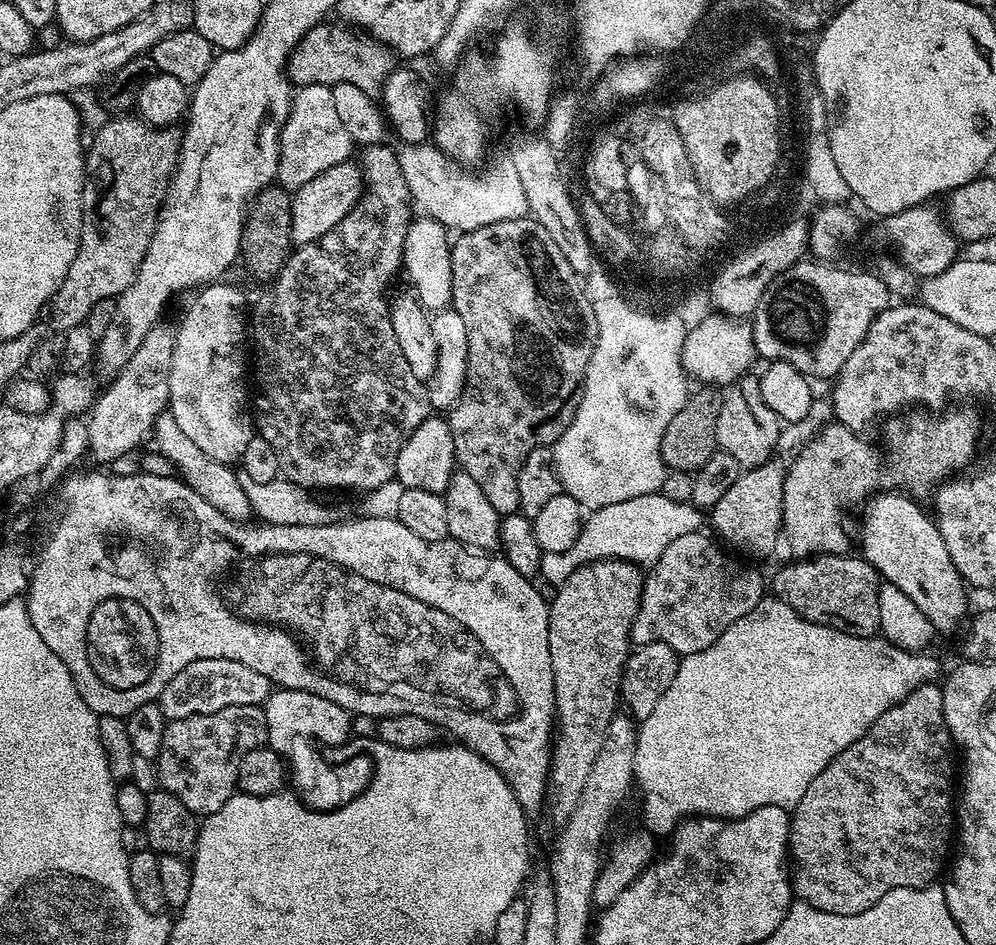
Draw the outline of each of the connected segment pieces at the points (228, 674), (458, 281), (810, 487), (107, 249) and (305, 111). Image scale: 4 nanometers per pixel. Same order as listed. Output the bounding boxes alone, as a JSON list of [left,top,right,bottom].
[[158,658,271,721],[446,215,594,517],[782,408,980,558],[50,114,182,334],[279,84,354,190]]

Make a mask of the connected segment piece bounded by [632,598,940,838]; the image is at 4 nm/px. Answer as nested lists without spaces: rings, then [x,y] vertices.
[[[765,598],[750,610],[750,614],[742,614],[738,622],[734,622],[706,650],[698,650],[689,656],[680,656],[678,674],[674,674],[674,682],[666,689],[666,694],[658,698],[654,710],[639,721],[636,729],[636,753],[634,754],[634,770],[632,775],[638,785],[638,792],[644,795],[643,827],[657,838],[664,838],[671,833],[677,823],[689,816],[716,816],[719,820],[737,820],[762,806],[782,806],[789,810],[806,794],[806,786],[826,770],[826,766],[839,752],[846,750],[858,738],[862,738],[870,730],[879,716],[886,714],[898,702],[902,702],[918,686],[933,683],[940,672],[940,664],[927,651],[907,652],[892,644],[889,640],[875,636],[855,636],[842,630],[834,630],[830,626],[822,626],[802,618],[786,602],[775,598]]]

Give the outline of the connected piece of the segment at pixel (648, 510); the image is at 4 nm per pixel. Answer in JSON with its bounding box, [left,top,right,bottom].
[539,492,701,586]

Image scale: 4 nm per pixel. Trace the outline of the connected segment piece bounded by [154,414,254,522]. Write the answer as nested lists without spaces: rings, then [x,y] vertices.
[[[171,414],[159,416],[154,425],[154,441],[155,447],[161,456],[168,461],[169,465],[180,467],[179,475],[185,484],[189,484],[196,493],[202,498],[206,498],[206,502],[210,502],[210,506],[220,511],[223,516],[231,520],[239,520],[248,522],[253,519],[253,510],[251,508],[250,499],[246,496],[246,491],[242,490],[242,486],[238,484],[238,478],[235,471],[229,465],[223,464],[207,457],[206,454],[195,445],[182,432],[182,427]]]

